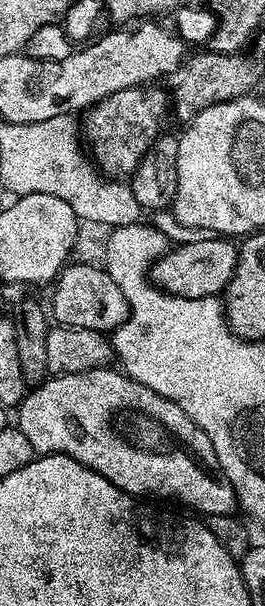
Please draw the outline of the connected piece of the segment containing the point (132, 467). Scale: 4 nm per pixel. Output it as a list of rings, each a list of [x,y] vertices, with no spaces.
[[[108,366],[106,368],[94,368],[88,372],[65,374],[64,376],[52,375],[43,380],[42,383],[34,385],[24,395],[22,404],[18,405],[17,408],[17,413],[19,412],[17,426],[23,431],[25,438],[29,438],[29,446],[33,446],[33,450],[37,454],[58,454],[73,458],[78,464],[84,464],[89,470],[101,474],[101,478],[113,482],[113,486],[117,486],[122,492],[127,492],[130,496],[136,498],[164,496],[167,500],[180,500],[185,507],[192,508],[192,510],[187,510],[195,514],[202,514],[204,517],[216,516],[217,514],[232,515],[237,508],[235,491],[229,481],[223,477],[223,471],[217,462],[217,454],[213,450],[213,442],[209,442],[209,434],[205,434],[205,430],[201,430],[201,426],[197,426],[197,422],[193,422],[193,418],[189,418],[189,414],[185,414],[185,410],[181,410],[181,406],[177,406],[169,398],[149,390],[149,386],[141,386],[141,382],[131,379],[122,371],[116,370],[114,372],[113,369],[114,367]]]

